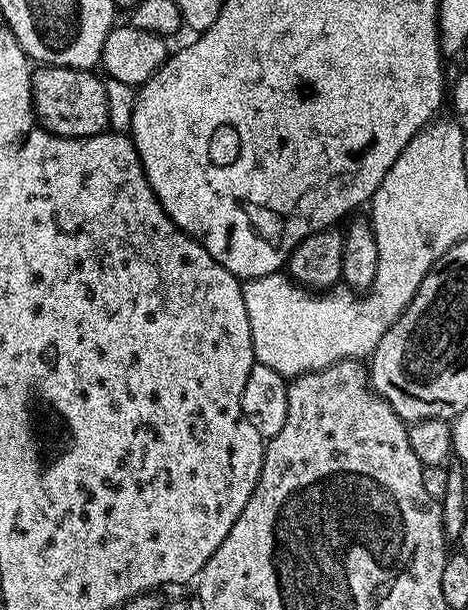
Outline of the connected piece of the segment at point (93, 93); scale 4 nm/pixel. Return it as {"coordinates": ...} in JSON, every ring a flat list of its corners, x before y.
{"coordinates":[[60,65,36,68,31,75,32,101,35,103,35,116,41,122,42,128,54,133,56,137,85,138,102,134,105,129,103,127,109,122,107,87,95,75,86,69,62,69]]}

